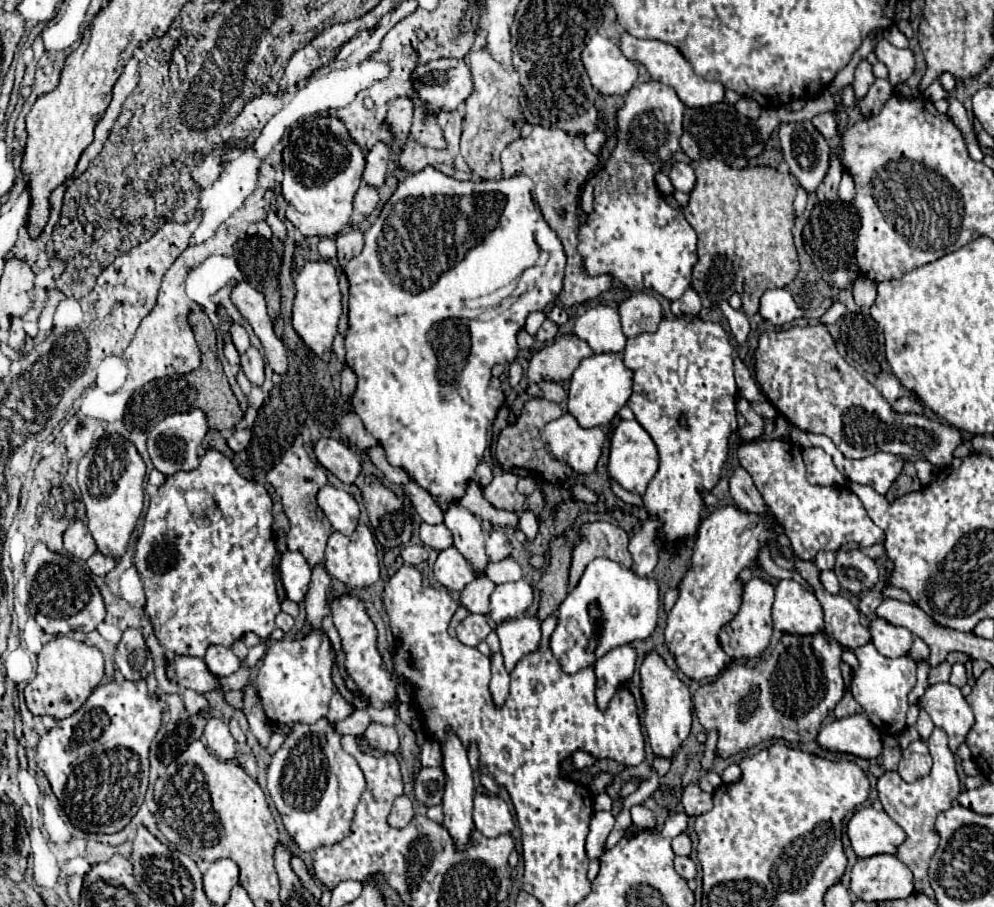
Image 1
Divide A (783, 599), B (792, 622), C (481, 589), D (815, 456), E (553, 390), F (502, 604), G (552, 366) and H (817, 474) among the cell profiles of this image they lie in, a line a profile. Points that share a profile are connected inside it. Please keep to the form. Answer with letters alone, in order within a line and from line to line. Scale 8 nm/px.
A B
C
D H
E
F
G

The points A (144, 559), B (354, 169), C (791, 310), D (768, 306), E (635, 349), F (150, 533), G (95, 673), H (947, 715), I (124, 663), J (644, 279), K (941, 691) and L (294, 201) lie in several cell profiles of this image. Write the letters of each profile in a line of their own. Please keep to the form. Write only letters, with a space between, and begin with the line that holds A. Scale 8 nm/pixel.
A F
B L
C D
E
G
H K
I
J

